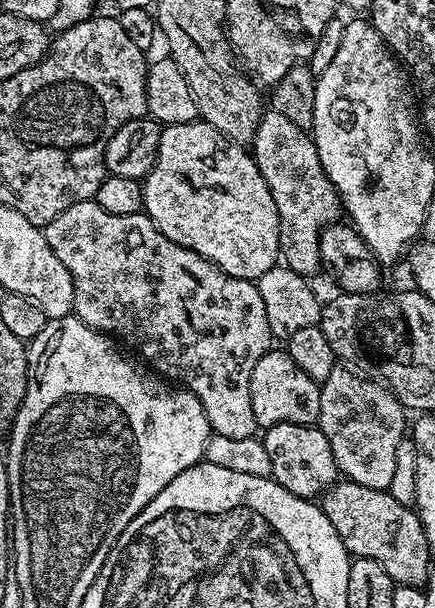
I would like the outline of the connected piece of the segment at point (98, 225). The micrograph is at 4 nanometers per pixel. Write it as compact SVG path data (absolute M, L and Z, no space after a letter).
M95 200L79 202L66 208L66 212L58 212L42 229L46 244L66 264L74 282L75 317L101 334L129 342L146 361L156 365L157 375L190 391L202 404L213 434L242 440L257 433L250 404L250 372L264 353L273 349L274 337L255 281L230 276L198 256L198 252L166 240L147 214L114 216L114 212L106 212Z

